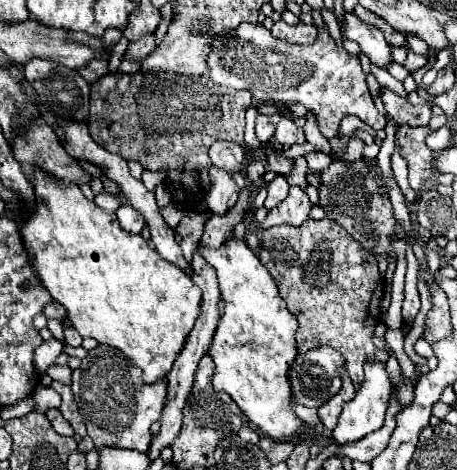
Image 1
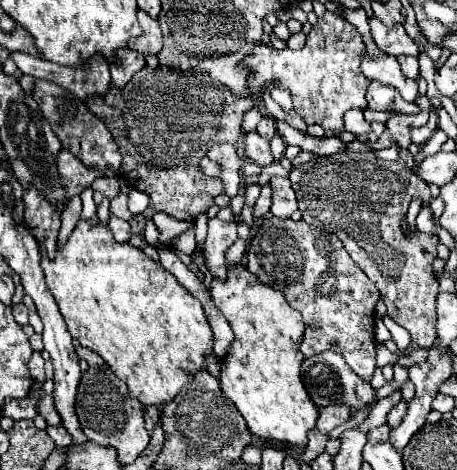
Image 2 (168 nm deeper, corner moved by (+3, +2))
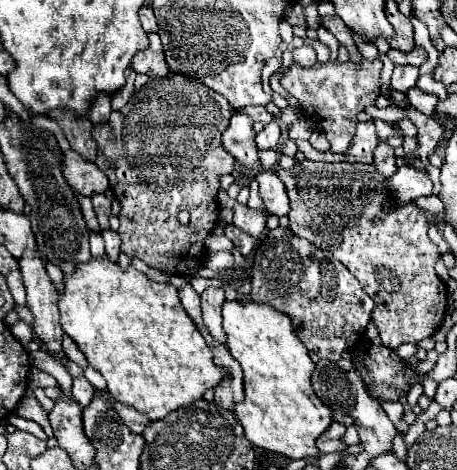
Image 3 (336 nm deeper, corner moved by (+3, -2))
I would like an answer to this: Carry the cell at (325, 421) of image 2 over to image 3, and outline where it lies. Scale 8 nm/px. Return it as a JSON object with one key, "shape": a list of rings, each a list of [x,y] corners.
{"shape":[[[332,422],[330,428],[316,440],[316,446],[320,452],[344,452],[348,446],[342,442],[342,436],[346,432],[346,426]]]}

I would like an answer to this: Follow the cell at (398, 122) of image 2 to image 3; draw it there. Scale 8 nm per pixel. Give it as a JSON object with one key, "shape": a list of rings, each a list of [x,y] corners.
{"shape":[[[382,140],[378,144],[378,148],[374,150],[374,166],[378,168],[378,172],[384,176],[384,178],[390,178],[398,166],[396,166],[396,158],[394,158],[394,148],[388,146],[386,140]]]}

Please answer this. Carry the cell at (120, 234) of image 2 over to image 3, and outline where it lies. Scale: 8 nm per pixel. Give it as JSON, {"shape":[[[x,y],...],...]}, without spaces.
{"shape":[[[104,230],[102,238],[106,242],[106,256],[110,258],[110,262],[116,262],[118,254],[120,254],[120,236],[118,236],[118,232]]]}

